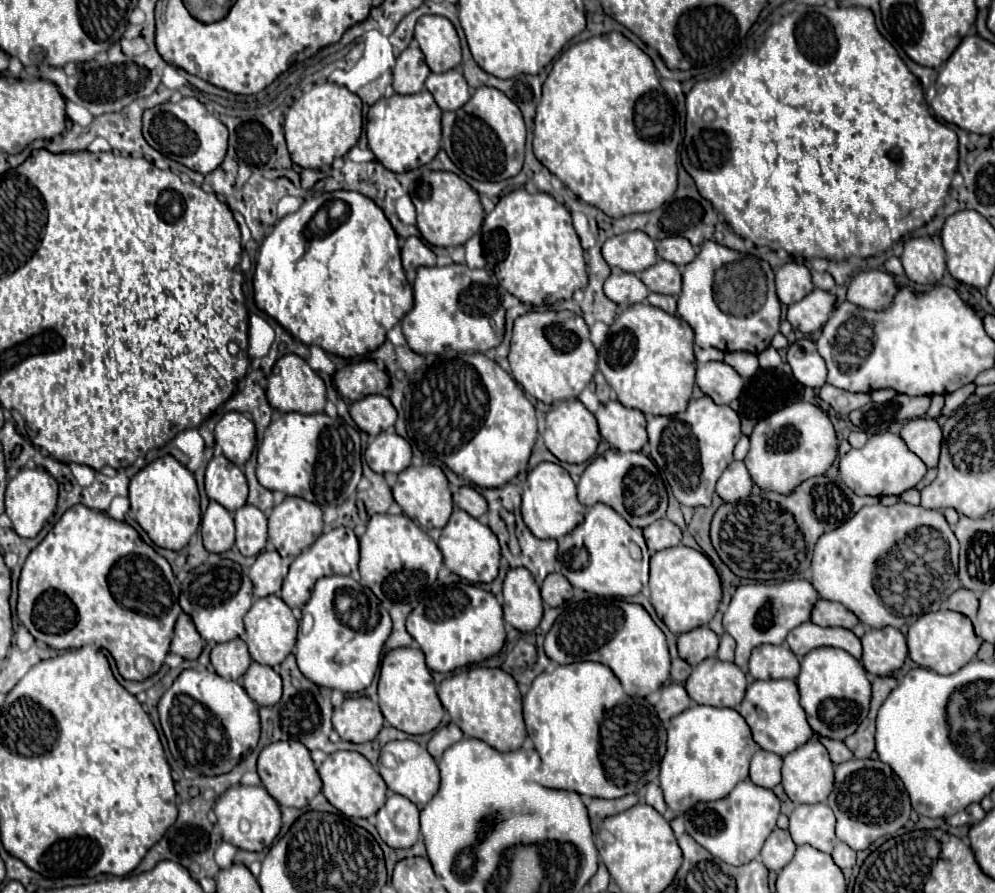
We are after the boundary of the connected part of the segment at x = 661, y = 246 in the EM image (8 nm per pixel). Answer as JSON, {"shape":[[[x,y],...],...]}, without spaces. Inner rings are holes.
{"shape":[[[670,236],[664,240],[656,240],[658,256],[676,264],[678,268],[684,268],[696,258],[696,248],[690,244],[690,240],[682,236]]]}

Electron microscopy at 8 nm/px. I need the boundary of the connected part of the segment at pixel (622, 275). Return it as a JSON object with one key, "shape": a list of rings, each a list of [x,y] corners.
{"shape":[[[612,270],[612,274],[604,282],[604,292],[618,306],[632,306],[644,302],[648,296],[648,288],[638,276],[622,270]]]}

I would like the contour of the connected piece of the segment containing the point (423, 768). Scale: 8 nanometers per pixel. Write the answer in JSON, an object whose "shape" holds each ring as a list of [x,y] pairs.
{"shape":[[[394,740],[394,742],[388,742],[382,752],[390,754],[396,762],[396,766],[384,766],[382,762],[378,764],[378,772],[380,776],[384,778],[386,786],[400,794],[400,796],[406,796],[408,800],[412,800],[416,806],[426,806],[432,796],[438,792],[440,788],[440,776],[438,776],[438,766],[436,766],[436,760],[428,754],[428,750],[424,746],[420,746],[418,742],[414,740]]]}

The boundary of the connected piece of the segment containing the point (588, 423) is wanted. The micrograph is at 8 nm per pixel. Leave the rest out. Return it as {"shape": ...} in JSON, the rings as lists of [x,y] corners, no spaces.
{"shape":[[[574,398],[574,400],[564,400],[552,406],[552,410],[546,414],[546,424],[544,424],[544,434],[542,440],[546,448],[560,460],[560,462],[570,462],[570,464],[580,464],[586,462],[594,456],[598,444],[600,444],[600,432],[598,424],[592,412],[586,410],[586,406]]]}

